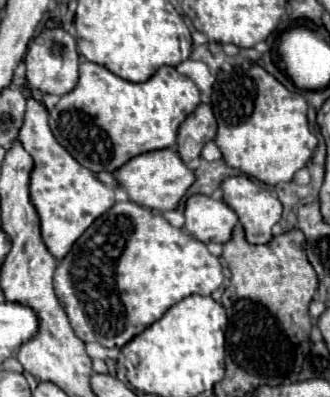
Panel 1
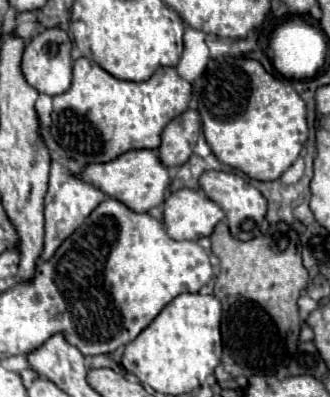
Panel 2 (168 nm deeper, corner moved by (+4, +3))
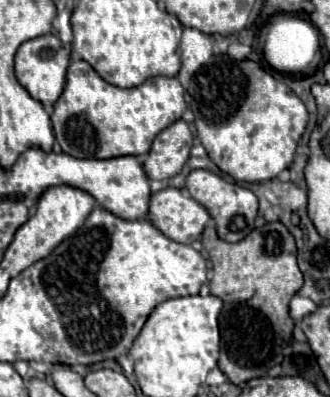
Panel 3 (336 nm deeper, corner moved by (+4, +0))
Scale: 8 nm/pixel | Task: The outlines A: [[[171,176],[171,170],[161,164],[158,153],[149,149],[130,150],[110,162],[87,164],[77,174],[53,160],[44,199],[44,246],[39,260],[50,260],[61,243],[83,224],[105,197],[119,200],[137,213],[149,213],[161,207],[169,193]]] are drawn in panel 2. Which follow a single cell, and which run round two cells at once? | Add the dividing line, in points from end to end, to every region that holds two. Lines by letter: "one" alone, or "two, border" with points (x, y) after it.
A: two, border (73, 174), (88, 183), (92, 183), (106, 196)

